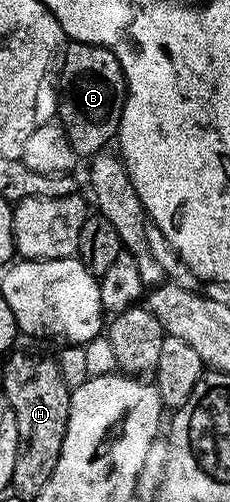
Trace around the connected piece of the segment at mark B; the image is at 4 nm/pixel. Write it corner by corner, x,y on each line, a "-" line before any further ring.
68,43
63,56
61,99
57,104
58,119
73,142
76,157
94,158
119,134
119,123
127,97
127,79
117,58
107,48
92,44

